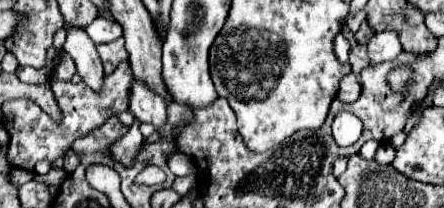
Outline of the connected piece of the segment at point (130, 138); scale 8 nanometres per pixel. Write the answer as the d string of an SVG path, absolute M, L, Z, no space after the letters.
M134 118L132 129L124 137L120 137L114 145L110 145L110 149L108 149L108 151L112 151L116 155L116 163L124 163L124 167L130 167L132 165L134 157L138 155L142 143L144 143L144 137L142 137L139 129L140 124Z

